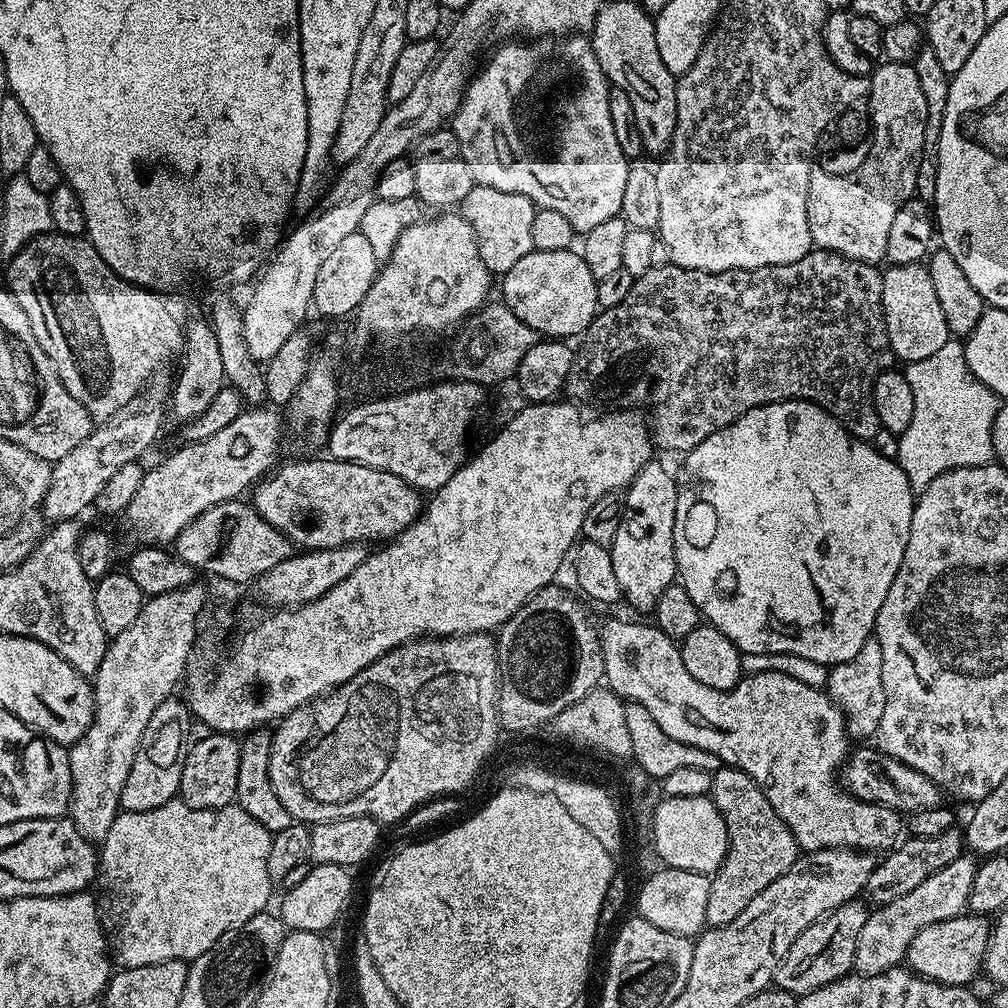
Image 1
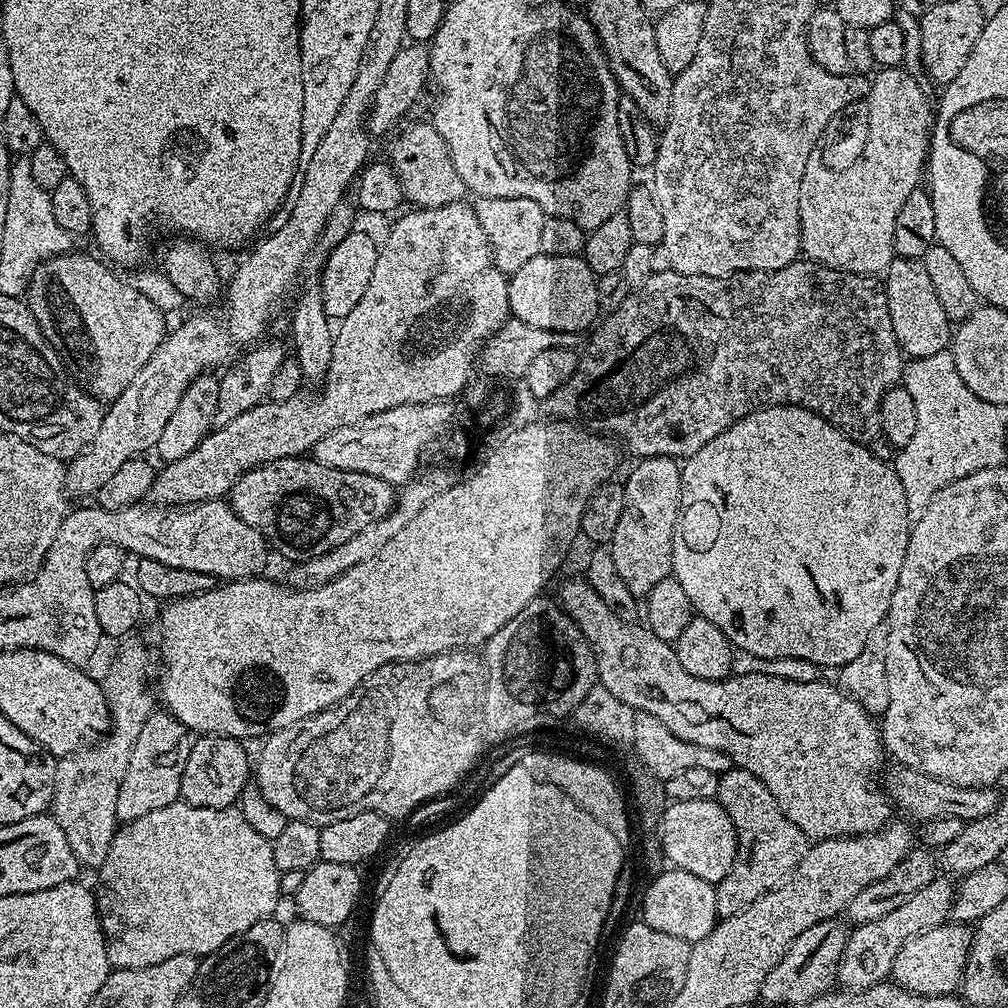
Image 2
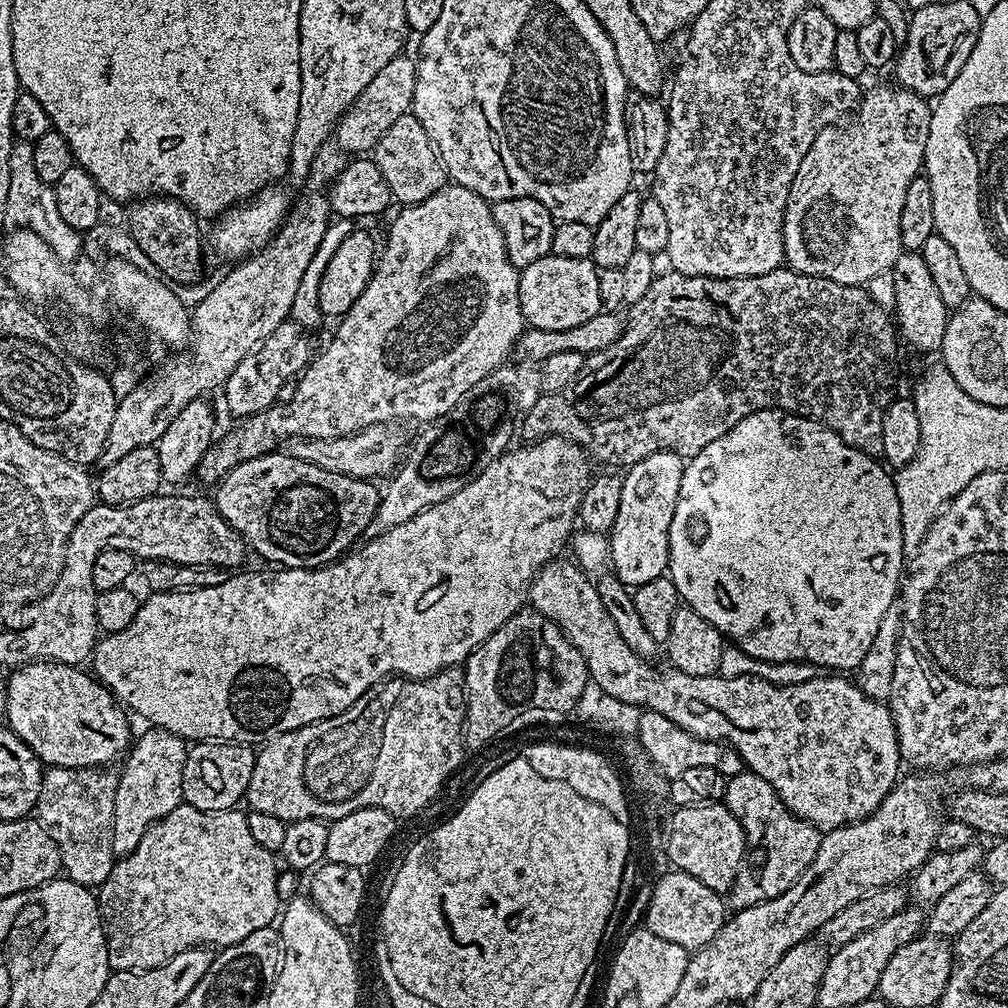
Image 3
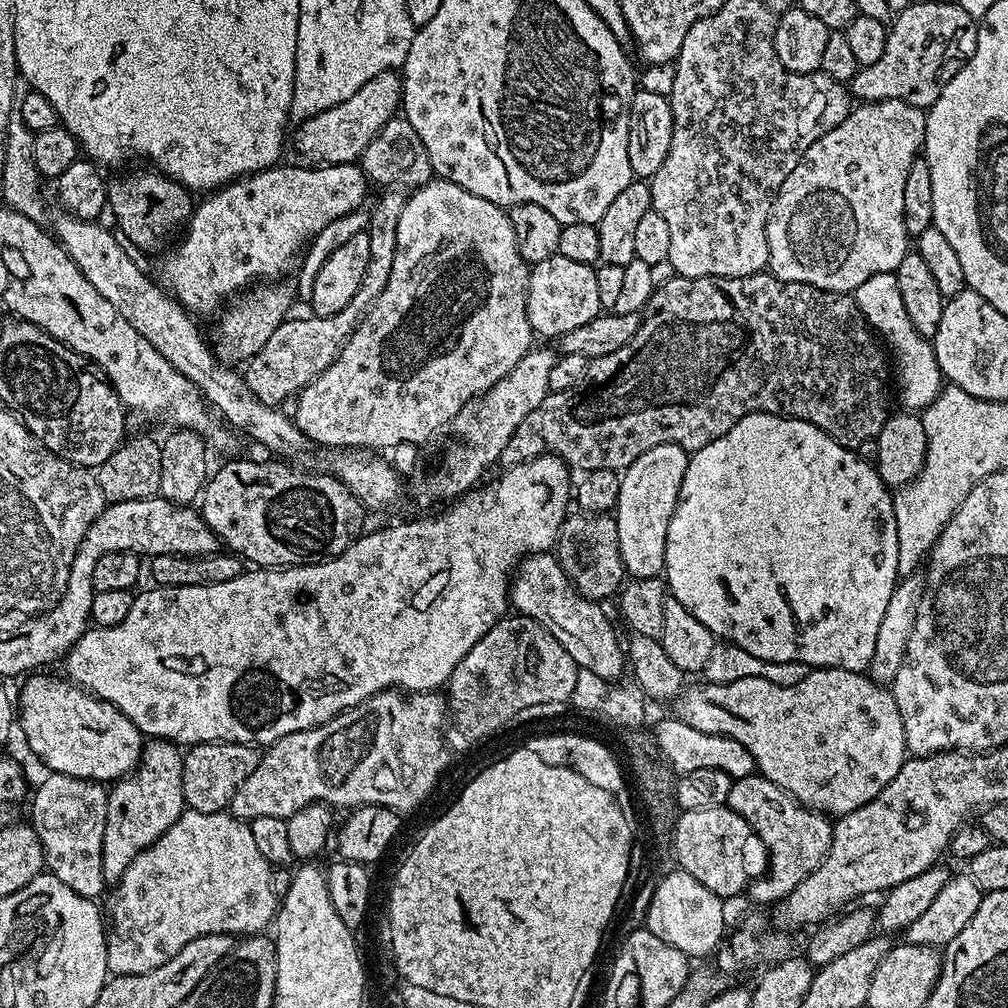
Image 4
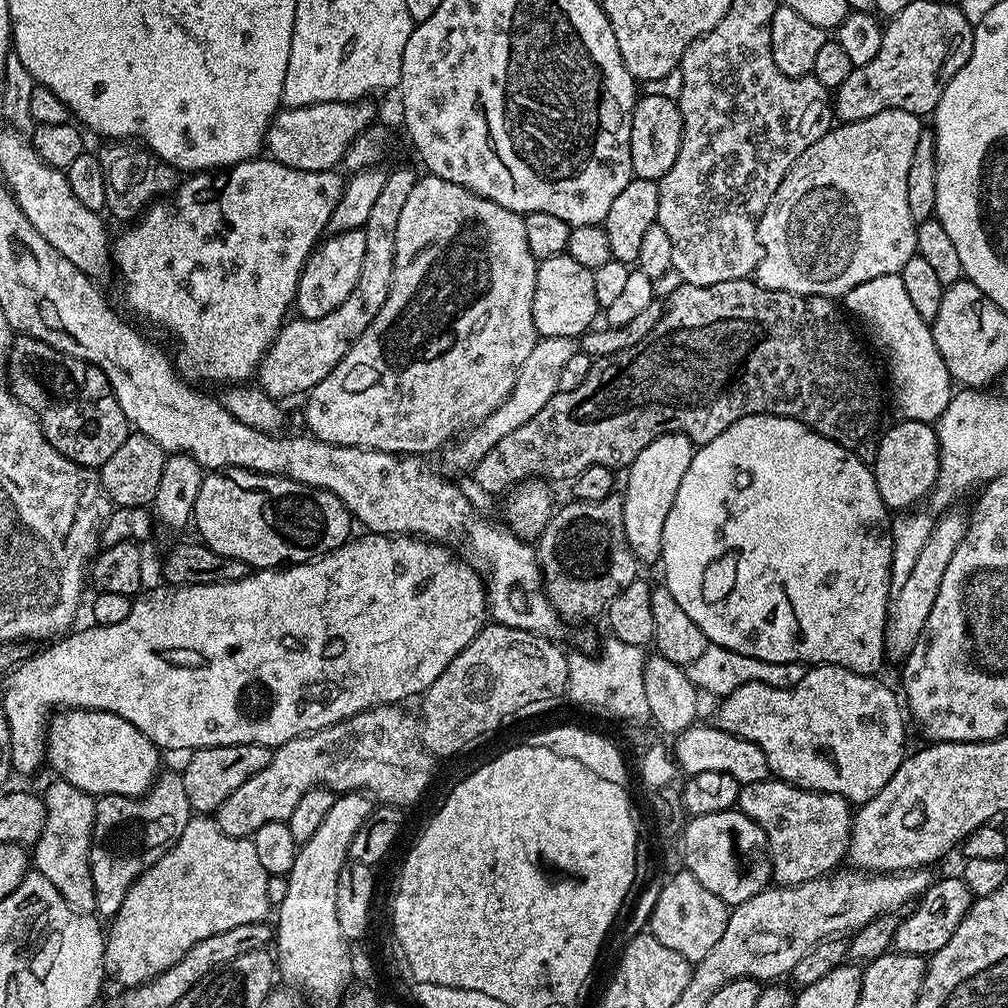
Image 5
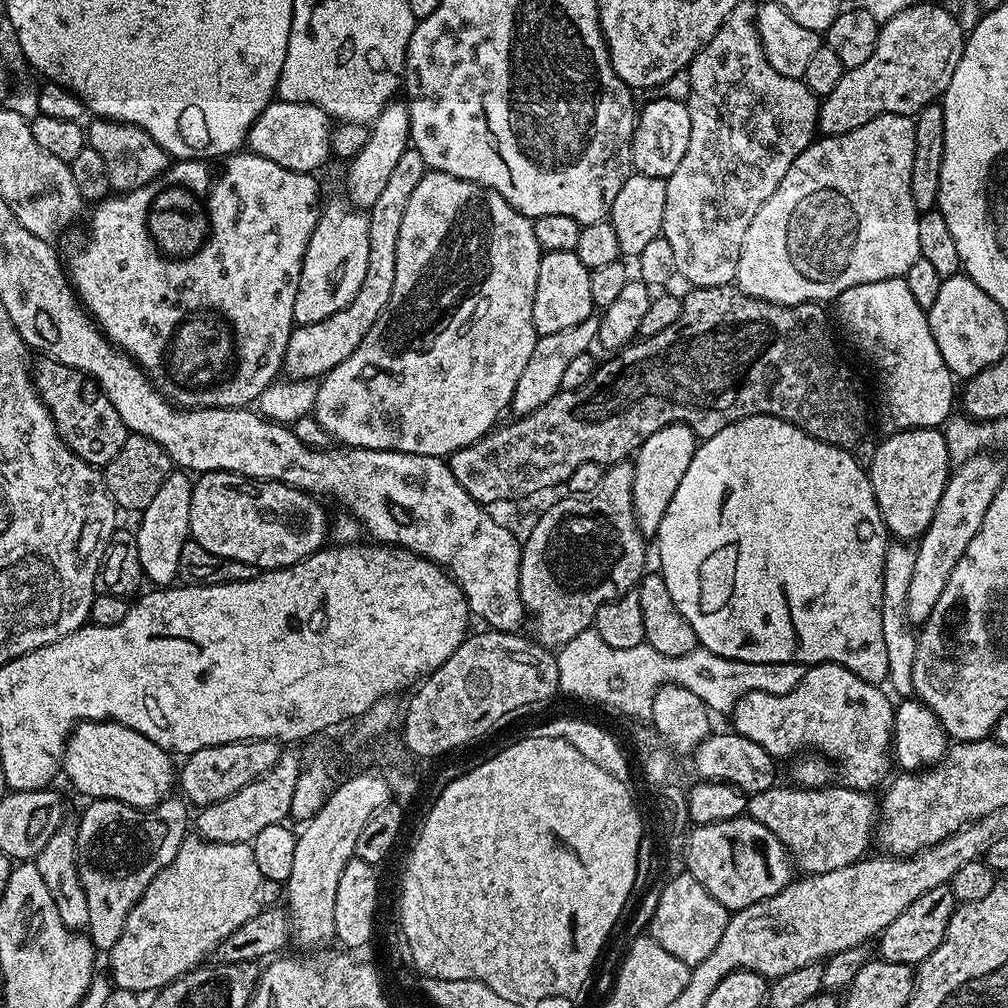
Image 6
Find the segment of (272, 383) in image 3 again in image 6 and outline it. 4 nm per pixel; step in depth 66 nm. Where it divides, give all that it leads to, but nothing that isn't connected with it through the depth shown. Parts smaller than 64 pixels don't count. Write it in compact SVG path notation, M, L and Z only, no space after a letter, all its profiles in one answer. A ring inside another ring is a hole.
M411 146L404 151L402 158L398 158L398 163L390 173L390 178L386 182L386 187L382 190L378 202L374 202L374 206L367 209L366 212L368 229L370 230L370 262L366 270L366 278L362 282L358 294L354 294L352 304L340 310L338 314L334 314L322 322L293 327L286 346L282 369L283 375L287 379L315 381L317 378L322 378L330 370L334 370L334 366L346 362L346 358L350 358L350 354L354 354L354 350L358 350L362 338L366 338L366 334L370 334L370 326L374 326L374 322L378 322L382 310L386 310L394 290L394 270L398 266L398 232L402 230L402 218L406 215L406 206L410 203L410 194L414 194L414 186L418 186L418 182L422 182L425 171L422 154L418 154L415 148Z

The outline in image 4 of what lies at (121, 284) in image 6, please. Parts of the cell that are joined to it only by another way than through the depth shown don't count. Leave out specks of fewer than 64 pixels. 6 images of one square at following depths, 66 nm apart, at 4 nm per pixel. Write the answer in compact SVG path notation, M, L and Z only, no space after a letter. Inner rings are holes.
M359 163L303 166L304 168L280 167L281 166L273 166L266 170L262 170L261 172L254 172L251 176L242 176L238 180L233 180L231 184L225 184L224 187L217 188L211 194L205 195L203 199L201 199L204 201L202 201L201 204L199 201L199 203L193 207L192 216L189 217L187 225L182 232L184 237L181 238L180 245L177 246L176 252L170 253L169 256L161 262L160 278L158 277L160 288L171 293L177 303L179 303L184 309L187 309L189 313L195 314L197 317L199 317L198 315L208 316L212 311L215 313L229 298L235 297L241 290L247 289L249 285L251 285L248 284L251 280L256 280L259 276L268 276L264 278L283 277L280 275L287 270L288 263L290 263L292 259L295 261L301 248L311 240L313 236L318 235L318 233L326 226L330 226L330 222L334 222L334 218L342 218L342 214L353 212L355 208L365 207L366 201L364 201L364 199L368 196L370 181L368 175L360 169Z

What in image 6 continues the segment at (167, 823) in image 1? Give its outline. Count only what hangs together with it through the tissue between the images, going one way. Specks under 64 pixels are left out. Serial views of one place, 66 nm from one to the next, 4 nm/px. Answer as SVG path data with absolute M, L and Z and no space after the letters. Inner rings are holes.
M189 835L182 842L178 854L174 854L174 862L163 868L154 882L146 886L134 910L130 910L118 942L107 949L111 983L122 990L152 994L173 984L192 969L201 967L207 961L204 959L211 957L227 936L234 934L242 922L250 922L250 918L260 911L262 905L258 900L258 886L261 879L251 843L210 842L201 840L199 835Z

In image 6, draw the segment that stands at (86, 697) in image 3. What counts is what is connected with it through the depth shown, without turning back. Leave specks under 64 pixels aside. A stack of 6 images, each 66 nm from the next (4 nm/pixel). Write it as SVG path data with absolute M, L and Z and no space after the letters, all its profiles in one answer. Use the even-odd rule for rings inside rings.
M83 720L81 724L77 724L72 729L72 735L68 737L68 744L64 748L64 763L62 765L63 775L68 775L68 780L84 795L84 798L94 800L117 800L118 802L126 802L135 808L153 808L156 804L161 804L169 799L171 788L174 788L174 768L172 772L173 757L164 749L159 748L154 742L150 742L150 738L146 738L142 734L138 734L138 730L130 730L130 726L122 726L121 724L113 724L103 720Z

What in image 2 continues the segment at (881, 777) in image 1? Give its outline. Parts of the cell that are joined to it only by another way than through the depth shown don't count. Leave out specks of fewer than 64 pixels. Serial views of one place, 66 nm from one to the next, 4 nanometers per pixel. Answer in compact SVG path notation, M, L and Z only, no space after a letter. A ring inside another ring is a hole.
M892 766L882 776L882 788L889 801L897 809L910 812L918 821L930 818L958 818L965 822L984 817L991 817L1000 801L1001 793L995 787L971 788L970 786L954 786L950 782L942 782L938 778L930 778L930 774L922 774L913 768Z

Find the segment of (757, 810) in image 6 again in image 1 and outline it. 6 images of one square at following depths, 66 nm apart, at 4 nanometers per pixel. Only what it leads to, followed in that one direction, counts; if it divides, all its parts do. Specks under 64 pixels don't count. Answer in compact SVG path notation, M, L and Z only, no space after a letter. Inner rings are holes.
M722 766L712 773L710 798L722 814L728 831L726 858L720 869L711 873L710 899L706 902L706 925L717 928L734 922L770 882L792 869L798 859L798 849L786 822L774 814L774 806L770 806L764 791L742 770Z

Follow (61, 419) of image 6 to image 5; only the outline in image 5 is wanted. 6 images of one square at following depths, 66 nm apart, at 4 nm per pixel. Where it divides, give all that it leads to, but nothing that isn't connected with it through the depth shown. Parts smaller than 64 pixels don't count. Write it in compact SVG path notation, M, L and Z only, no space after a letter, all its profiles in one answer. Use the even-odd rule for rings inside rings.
M17 335L12 341L12 347L8 349L6 379L12 395L21 404L31 408L40 421L50 446L54 446L54 450L58 450L74 463L81 464L83 468L99 469L106 458L110 458L110 454L114 454L114 450L118 450L118 446L122 446L122 442L126 442L130 435L128 419L122 414L122 406L118 406L118 398L114 398L114 390L106 374L102 374L98 366L46 346L46 342L32 336Z

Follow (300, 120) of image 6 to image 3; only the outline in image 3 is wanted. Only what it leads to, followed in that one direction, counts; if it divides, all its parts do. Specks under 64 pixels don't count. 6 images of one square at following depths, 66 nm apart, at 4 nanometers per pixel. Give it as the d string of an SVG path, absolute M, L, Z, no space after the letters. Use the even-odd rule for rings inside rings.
M401 54L386 62L337 121L334 128L337 147L346 154L366 154L373 151L386 130L394 126L402 114L411 111L416 82L416 61L411 55Z

